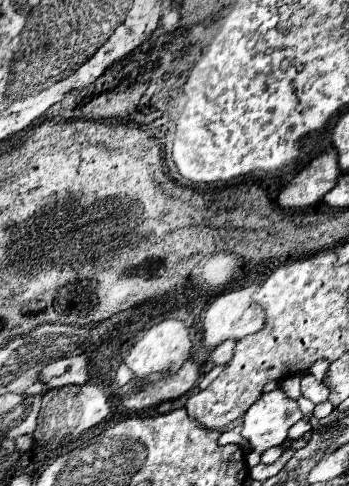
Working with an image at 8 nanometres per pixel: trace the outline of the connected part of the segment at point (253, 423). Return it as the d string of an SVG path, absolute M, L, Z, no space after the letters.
M282 389L262 393L262 397L242 417L242 437L252 445L252 451L248 453L248 461L246 461L248 467L254 467L260 463L262 451L284 443L288 429L300 419L302 419L302 411L298 409L298 403L294 399L290 399Z

